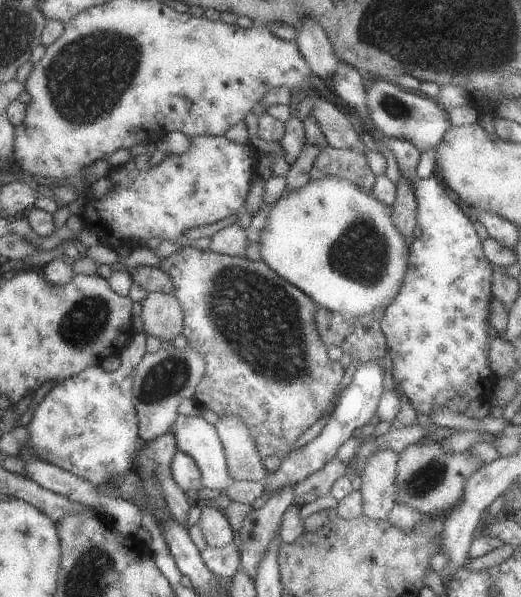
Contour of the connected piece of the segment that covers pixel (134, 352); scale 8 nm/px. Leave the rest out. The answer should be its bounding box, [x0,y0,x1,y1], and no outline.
[25,332,146,487]

